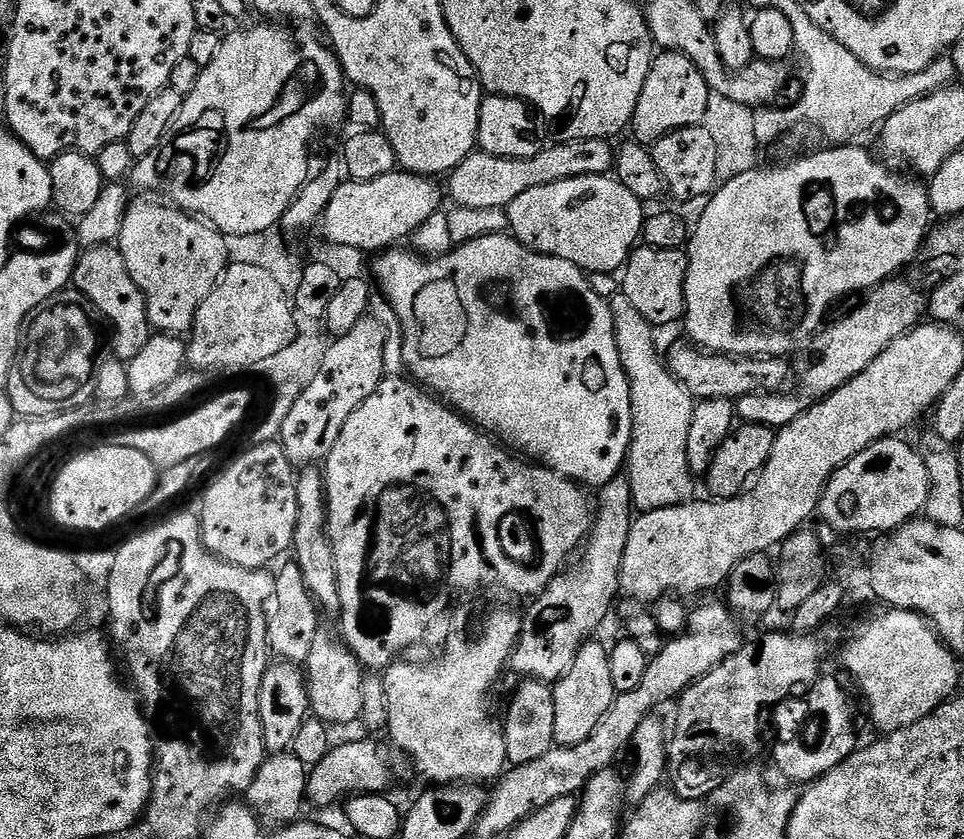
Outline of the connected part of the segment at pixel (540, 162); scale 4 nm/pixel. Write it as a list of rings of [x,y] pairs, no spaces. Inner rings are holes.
[[[582,138],[552,142],[552,145],[541,147],[534,158],[514,158],[513,156],[496,156],[492,152],[477,150],[469,154],[462,163],[452,169],[447,177],[446,196],[457,208],[470,210],[505,210],[526,190],[534,186],[550,186],[579,176],[607,176],[613,171],[616,152],[608,140]]]

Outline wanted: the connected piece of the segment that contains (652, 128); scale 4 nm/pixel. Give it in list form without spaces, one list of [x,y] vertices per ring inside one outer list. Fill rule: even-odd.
[[[661,51],[653,59],[650,74],[646,74],[646,86],[642,86],[642,98],[634,110],[630,125],[635,139],[645,146],[651,146],[662,139],[667,132],[676,132],[679,128],[695,128],[703,122],[706,114],[710,89],[706,78],[681,52]]]

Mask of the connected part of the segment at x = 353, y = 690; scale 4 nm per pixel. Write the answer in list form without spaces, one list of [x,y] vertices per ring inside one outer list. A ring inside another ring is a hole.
[[[318,634],[314,646],[310,646],[310,658],[306,665],[306,683],[308,685],[308,703],[315,719],[329,726],[352,724],[361,719],[364,711],[365,669],[343,639]]]

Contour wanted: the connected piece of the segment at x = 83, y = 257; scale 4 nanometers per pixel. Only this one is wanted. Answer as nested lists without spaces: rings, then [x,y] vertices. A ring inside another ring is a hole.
[[[100,244],[97,248],[85,248],[76,258],[76,269],[72,275],[75,291],[81,292],[90,301],[105,321],[112,323],[116,337],[112,340],[111,355],[117,360],[129,361],[138,358],[142,346],[153,336],[154,329],[148,320],[148,311],[142,290],[130,278],[126,270],[126,258],[122,258],[119,247]]]

